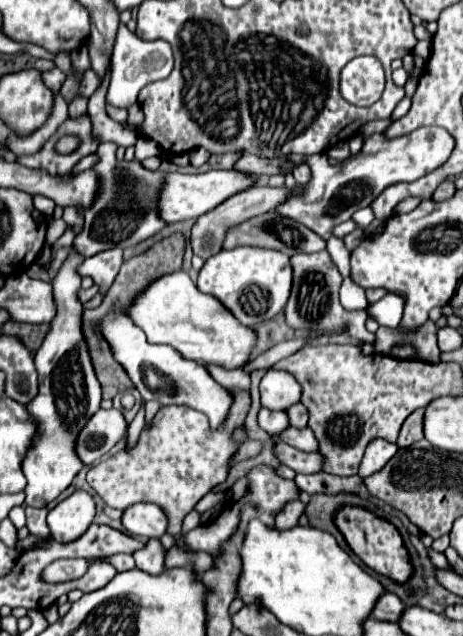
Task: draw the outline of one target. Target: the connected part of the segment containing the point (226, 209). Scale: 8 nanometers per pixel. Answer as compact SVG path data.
M295 183L295 187L269 187L269 185L257 185L253 189L245 189L245 193L237 193L235 197L229 197L225 203L221 203L219 207L215 207L213 211L201 215L197 219L197 223L193 225L193 237L191 237L191 245L193 245L193 251L195 255L199 255L201 259L209 259L211 255L219 253L221 251L221 245L223 245L223 237L227 233L229 227L241 223L241 221L247 221L259 213L267 213L267 211L273 211L277 209L277 205L281 205L281 201L285 201L285 197L289 197L289 193L297 193L297 189L303 189L303 185Z

